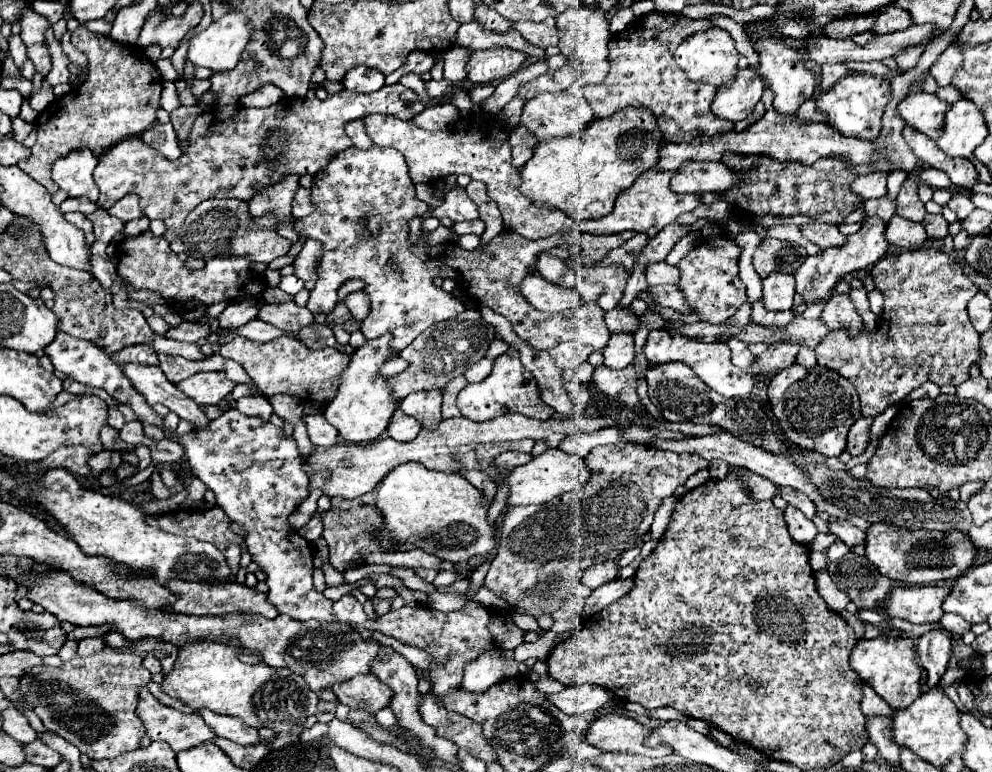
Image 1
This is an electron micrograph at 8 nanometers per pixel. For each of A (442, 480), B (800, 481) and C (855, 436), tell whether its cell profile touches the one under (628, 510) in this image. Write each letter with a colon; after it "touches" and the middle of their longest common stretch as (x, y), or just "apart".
A: touches (496, 542)
B: touches (679, 452)
C: apart

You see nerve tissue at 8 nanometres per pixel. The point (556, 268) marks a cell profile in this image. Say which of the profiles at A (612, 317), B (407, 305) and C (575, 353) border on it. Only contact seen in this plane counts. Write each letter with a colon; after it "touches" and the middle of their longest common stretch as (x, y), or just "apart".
A: apart
B: touches (538, 256)
C: apart

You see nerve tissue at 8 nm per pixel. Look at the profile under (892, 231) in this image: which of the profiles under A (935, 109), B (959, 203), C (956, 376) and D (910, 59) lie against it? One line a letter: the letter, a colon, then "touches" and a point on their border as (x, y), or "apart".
A: apart
B: apart
C: touches (916, 248)
D: apart

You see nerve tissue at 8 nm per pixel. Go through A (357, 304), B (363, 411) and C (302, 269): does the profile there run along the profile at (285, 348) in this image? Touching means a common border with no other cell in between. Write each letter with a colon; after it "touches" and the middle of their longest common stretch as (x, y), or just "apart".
A: apart
B: touches (340, 380)
C: apart

